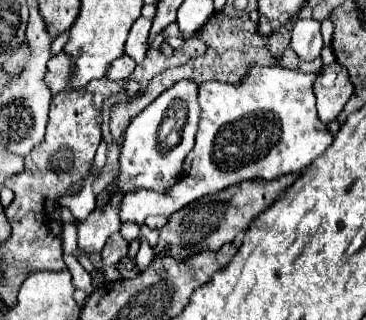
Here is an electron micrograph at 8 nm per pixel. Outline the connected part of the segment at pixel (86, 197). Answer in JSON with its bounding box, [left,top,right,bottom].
[65,170,101,220]

